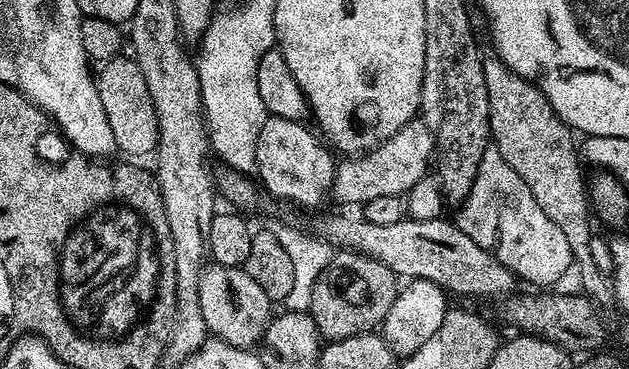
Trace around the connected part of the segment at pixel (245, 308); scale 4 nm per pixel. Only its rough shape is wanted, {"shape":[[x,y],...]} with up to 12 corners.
{"shape":[[204,265],[208,331],[251,350],[273,317],[265,288],[238,266]]}

